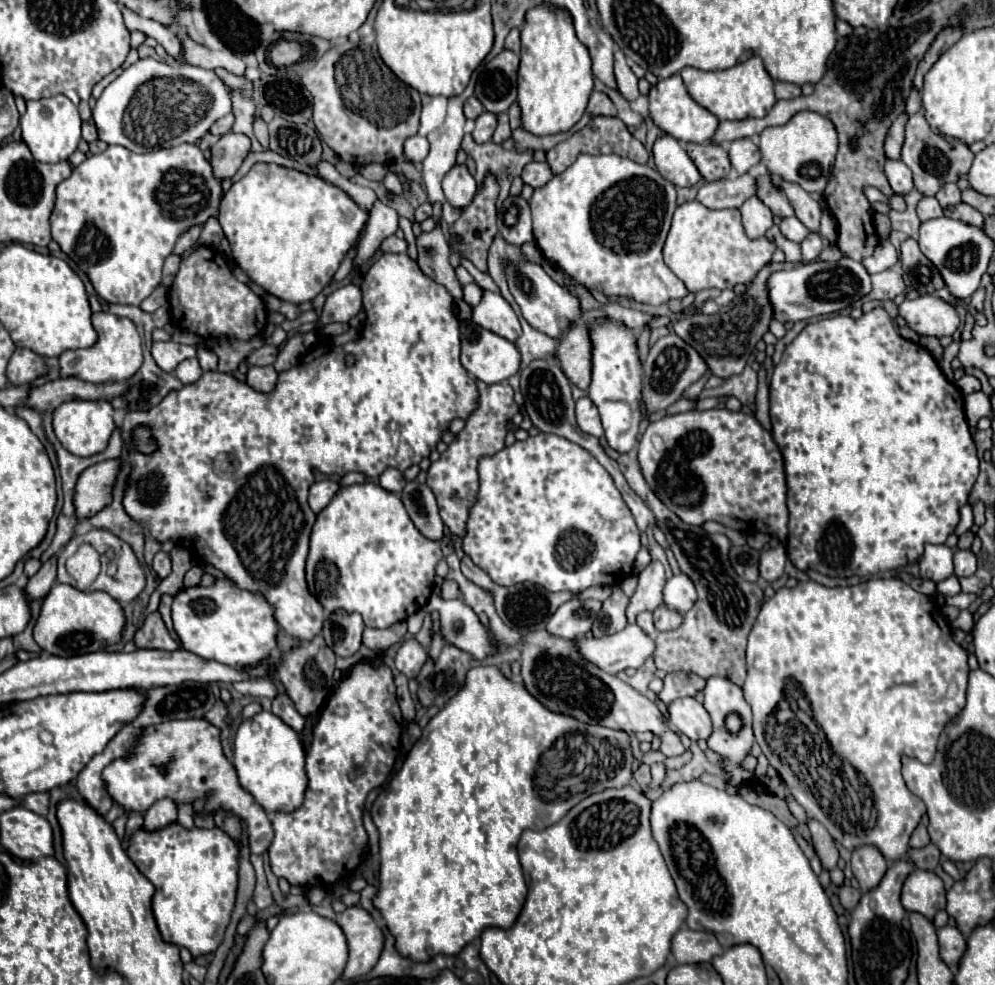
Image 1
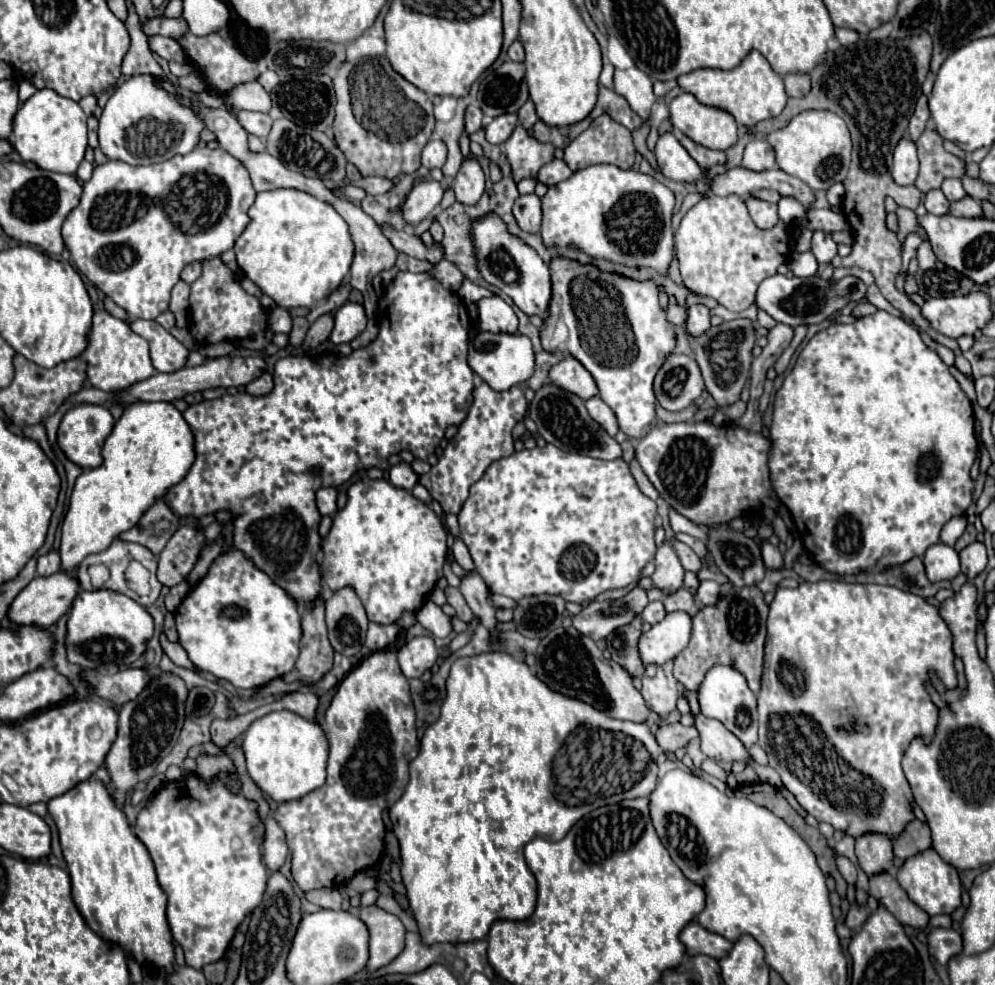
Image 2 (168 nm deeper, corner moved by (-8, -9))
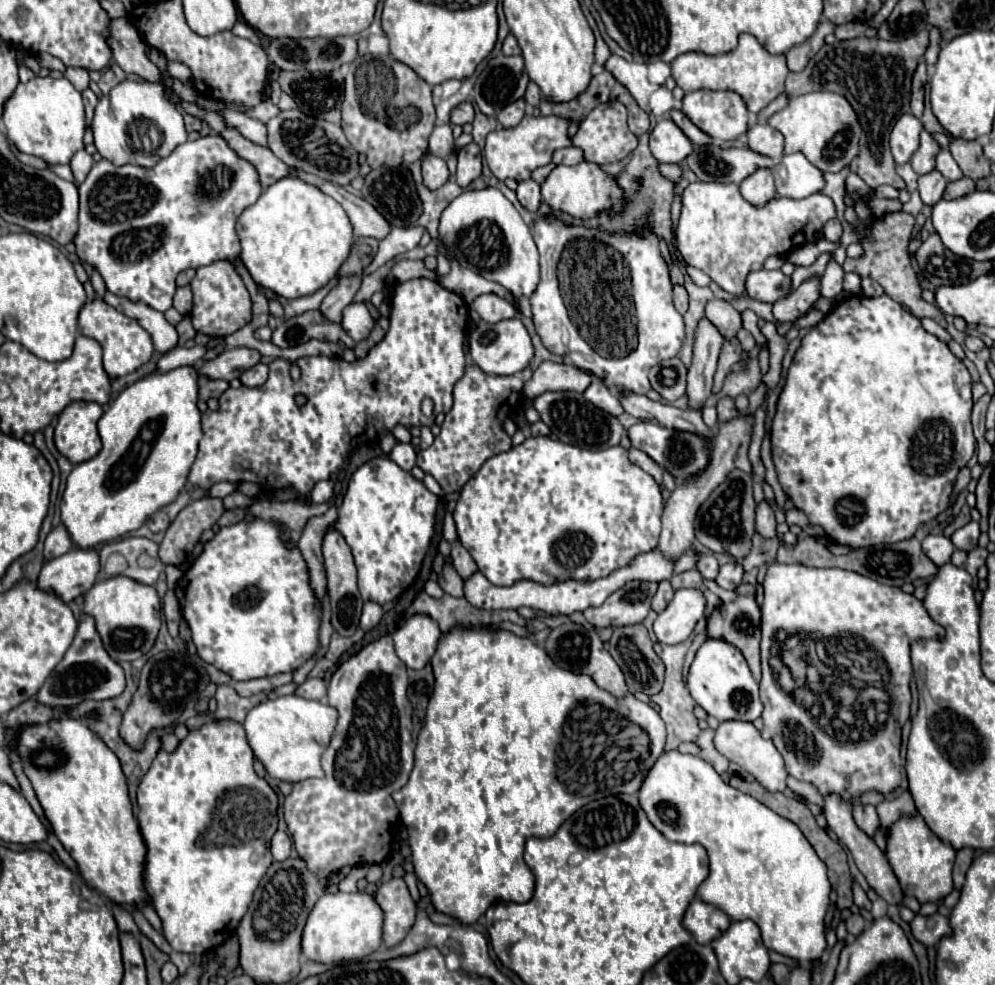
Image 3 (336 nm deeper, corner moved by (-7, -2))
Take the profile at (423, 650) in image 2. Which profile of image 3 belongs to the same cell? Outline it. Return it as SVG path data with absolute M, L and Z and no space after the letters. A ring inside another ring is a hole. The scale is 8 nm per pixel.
M412 616L394 632L396 654L408 668L422 670L436 652L438 638L438 624L430 616Z

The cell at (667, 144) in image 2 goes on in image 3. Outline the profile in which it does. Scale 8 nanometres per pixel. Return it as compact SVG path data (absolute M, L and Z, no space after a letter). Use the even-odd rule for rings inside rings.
M664 118L650 132L650 150L658 162L682 164L692 152L692 142L672 120Z

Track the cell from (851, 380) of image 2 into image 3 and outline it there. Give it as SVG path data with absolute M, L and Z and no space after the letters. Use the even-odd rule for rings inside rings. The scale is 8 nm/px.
M848 296L824 316L804 338L800 348L794 354L792 366L786 376L786 384L776 404L776 416L772 420L770 442L772 442L772 458L778 474L778 482L786 496L794 502L798 510L802 510L810 524L816 524L824 530L824 534L840 546L848 548L868 548L874 544L896 544L902 540L910 540L922 524L930 524L948 510L950 496L954 490L956 476L960 466L966 466L976 450L976 440L972 434L970 414L972 414L972 378L966 366L950 352L948 344L928 334L916 316L902 310L898 302L890 296L866 298L866 296Z

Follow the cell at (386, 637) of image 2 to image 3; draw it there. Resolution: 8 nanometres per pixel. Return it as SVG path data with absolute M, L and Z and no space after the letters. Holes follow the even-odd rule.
M366 602L366 604L364 604L364 610L362 610L362 618L360 618L360 628L362 628L364 632L372 630L374 626L378 626L378 622L382 620L382 616L384 616L384 610L382 610L380 604L376 604L376 602Z

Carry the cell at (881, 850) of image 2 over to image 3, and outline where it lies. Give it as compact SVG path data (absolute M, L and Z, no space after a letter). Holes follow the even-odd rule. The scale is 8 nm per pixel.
M854 804L854 822L870 838L874 838L874 834L880 828L880 820L878 820L878 814L876 814L876 808L874 806Z

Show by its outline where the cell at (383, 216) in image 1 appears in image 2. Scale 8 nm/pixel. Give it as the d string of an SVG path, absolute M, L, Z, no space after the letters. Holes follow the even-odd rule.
M421 181L413 187L411 195L405 201L405 221L407 225L417 225L425 219L443 199L443 185L439 181Z

